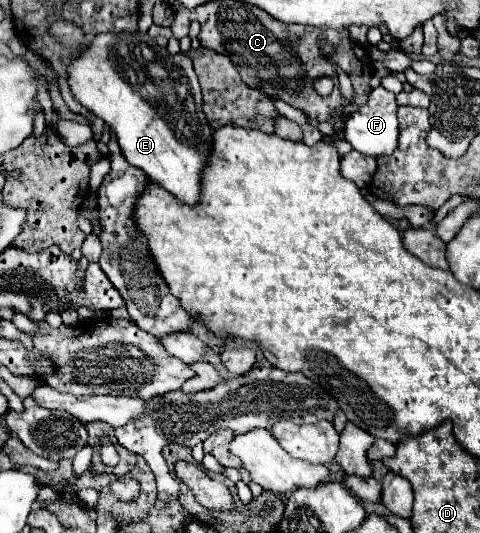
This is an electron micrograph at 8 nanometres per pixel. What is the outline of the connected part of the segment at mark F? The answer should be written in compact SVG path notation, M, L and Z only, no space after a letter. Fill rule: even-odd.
M377 87L369 93L369 99L365 105L361 105L355 113L349 115L345 121L345 139L351 143L351 147L363 155L391 155L395 151L397 139L399 139L399 123L397 123L397 103L395 95L383 87Z

